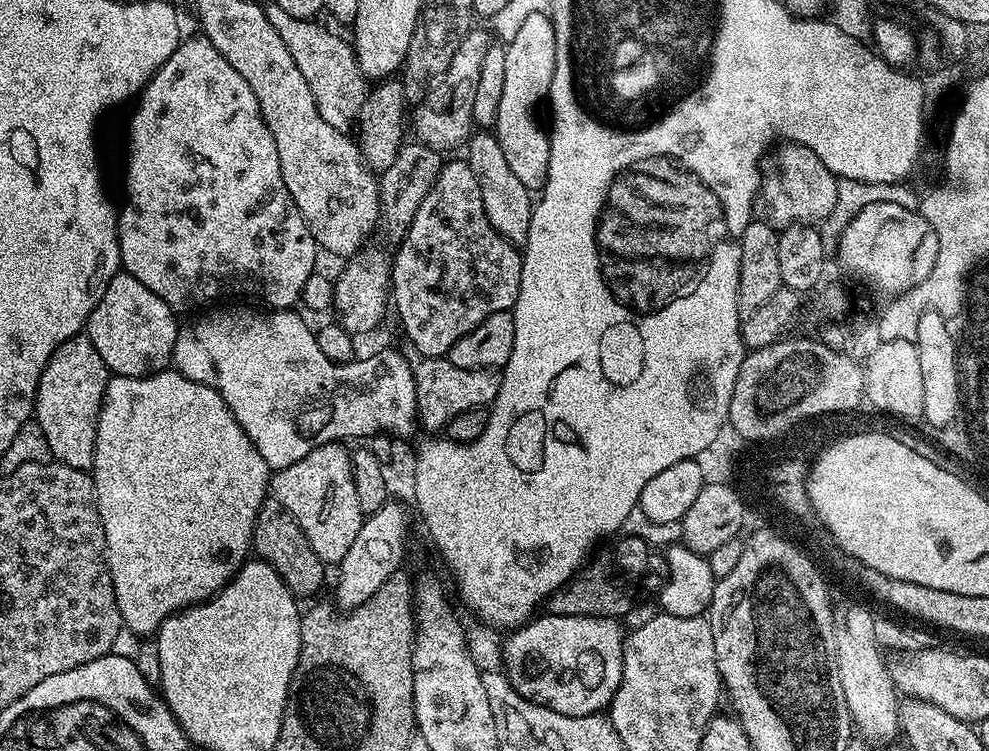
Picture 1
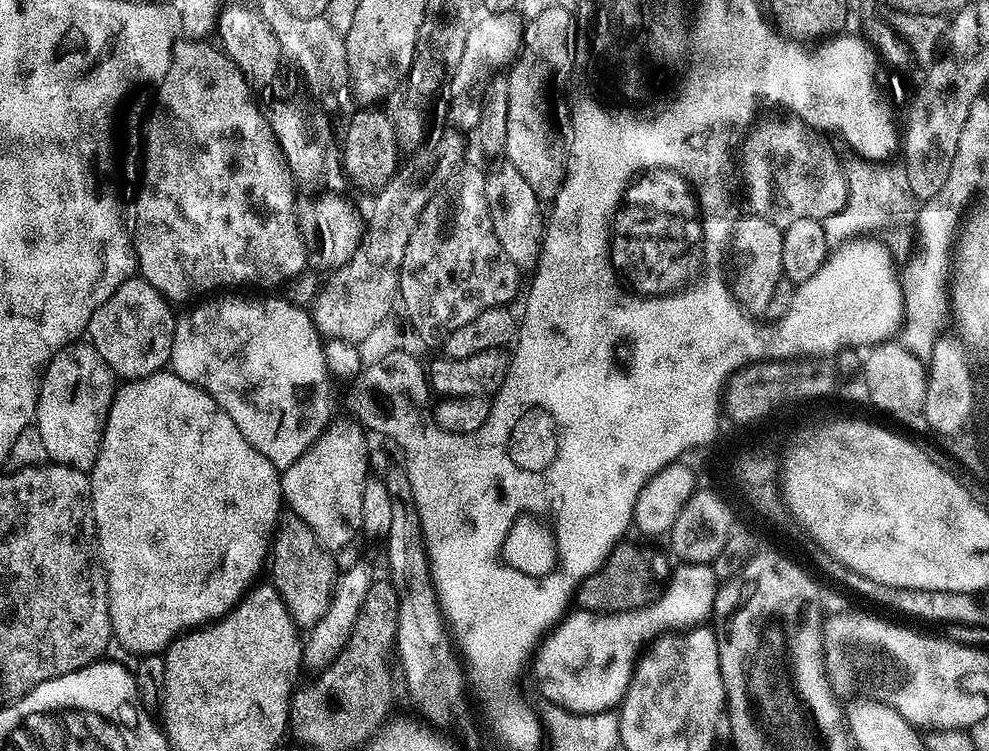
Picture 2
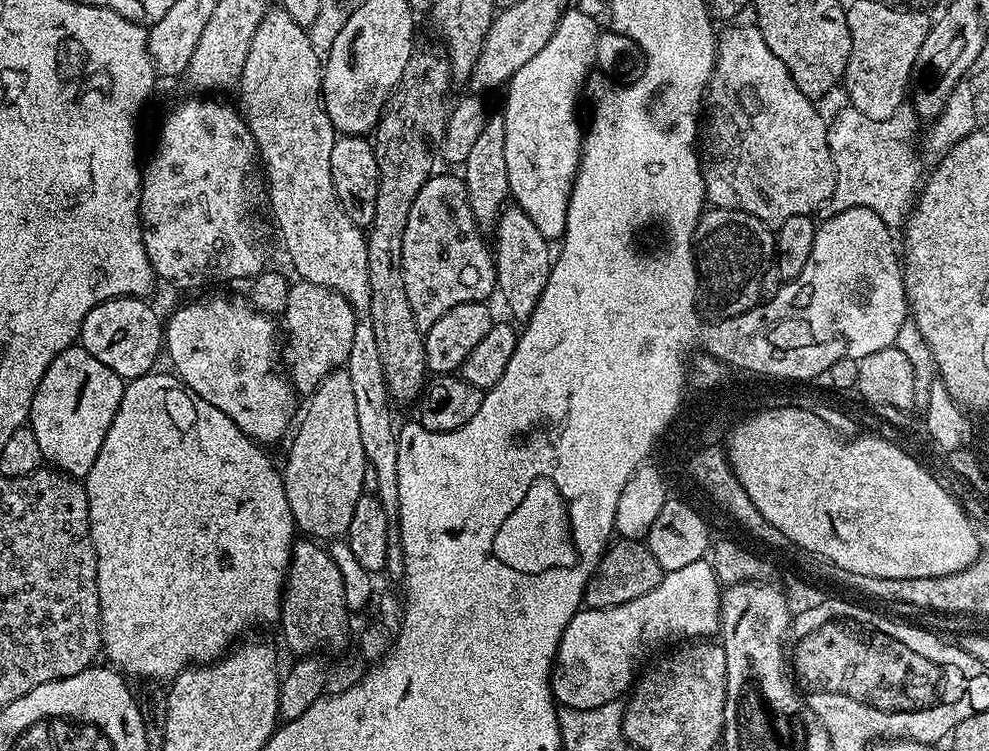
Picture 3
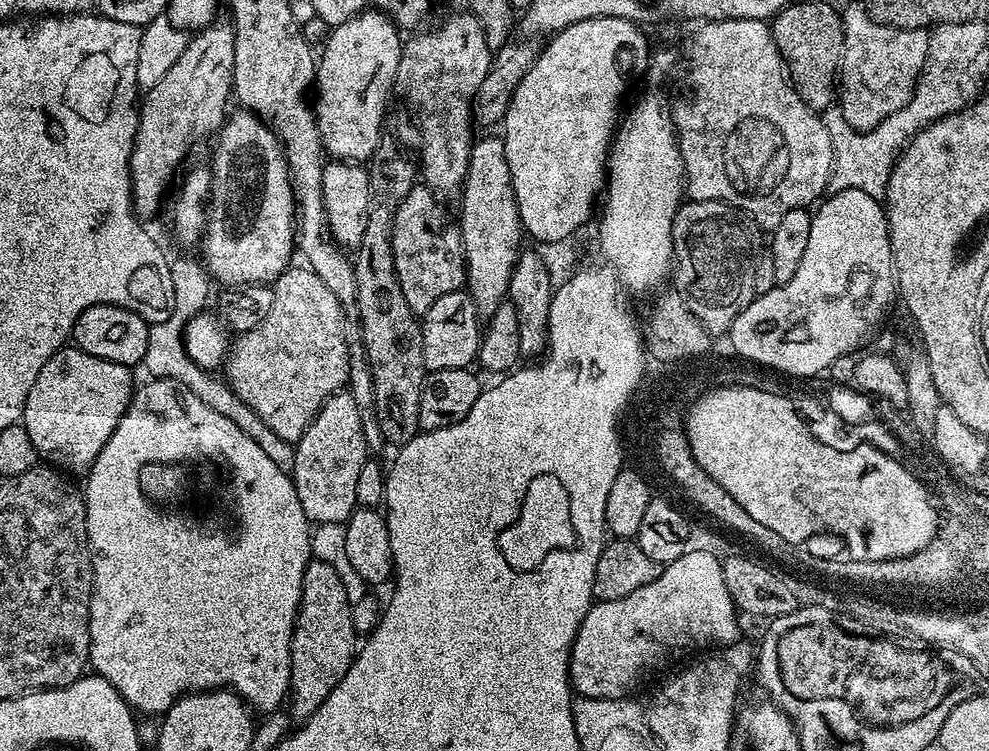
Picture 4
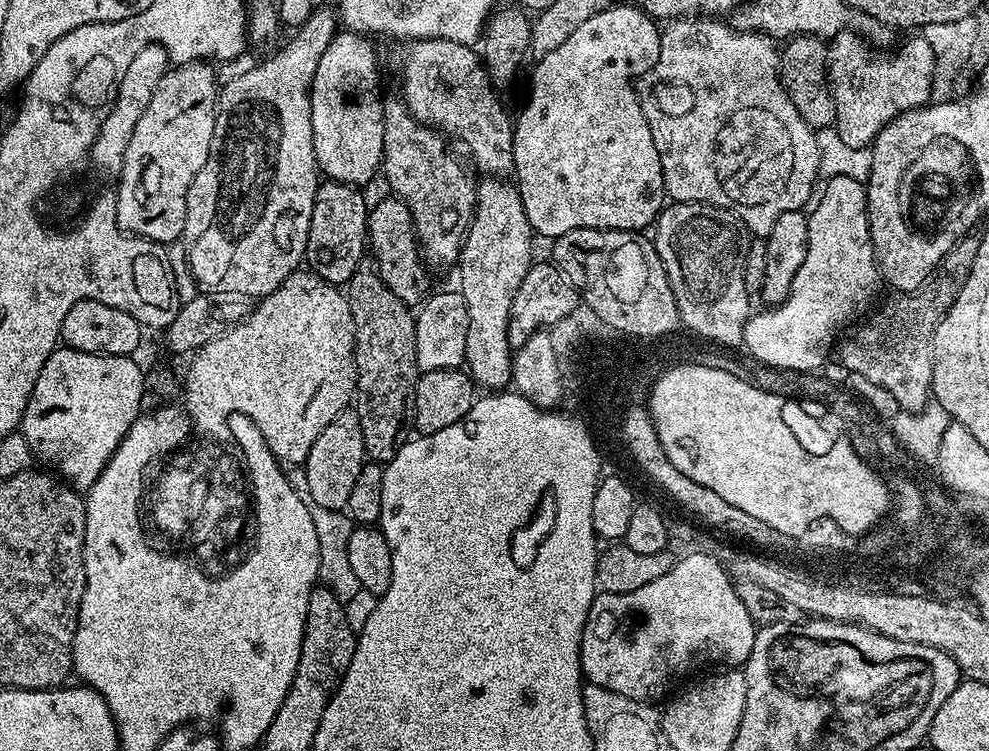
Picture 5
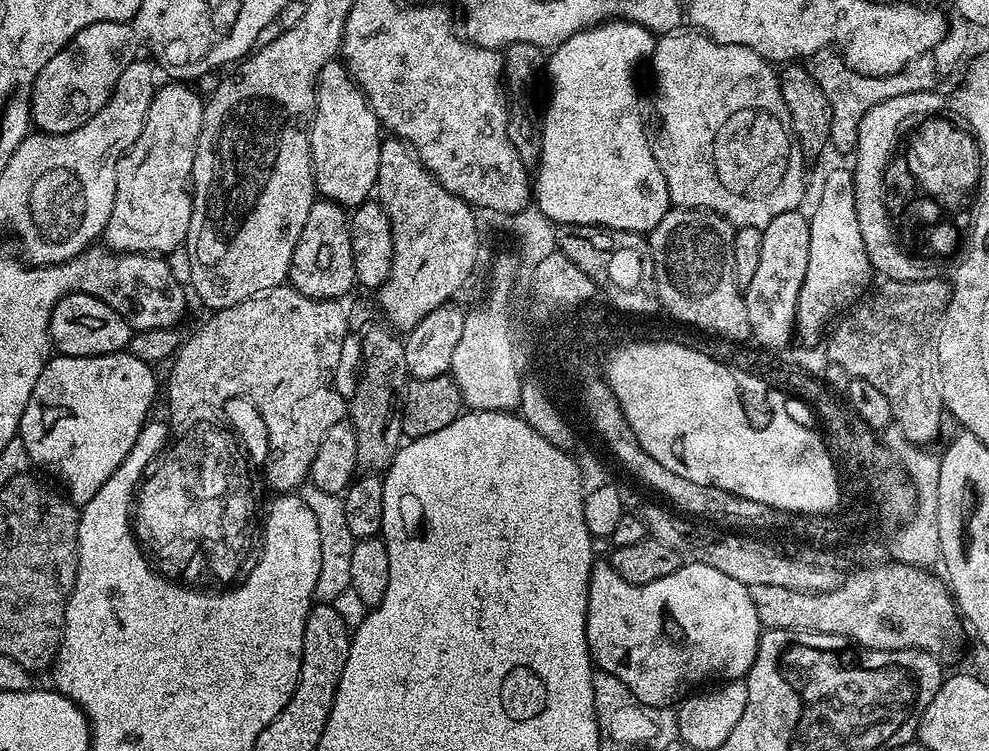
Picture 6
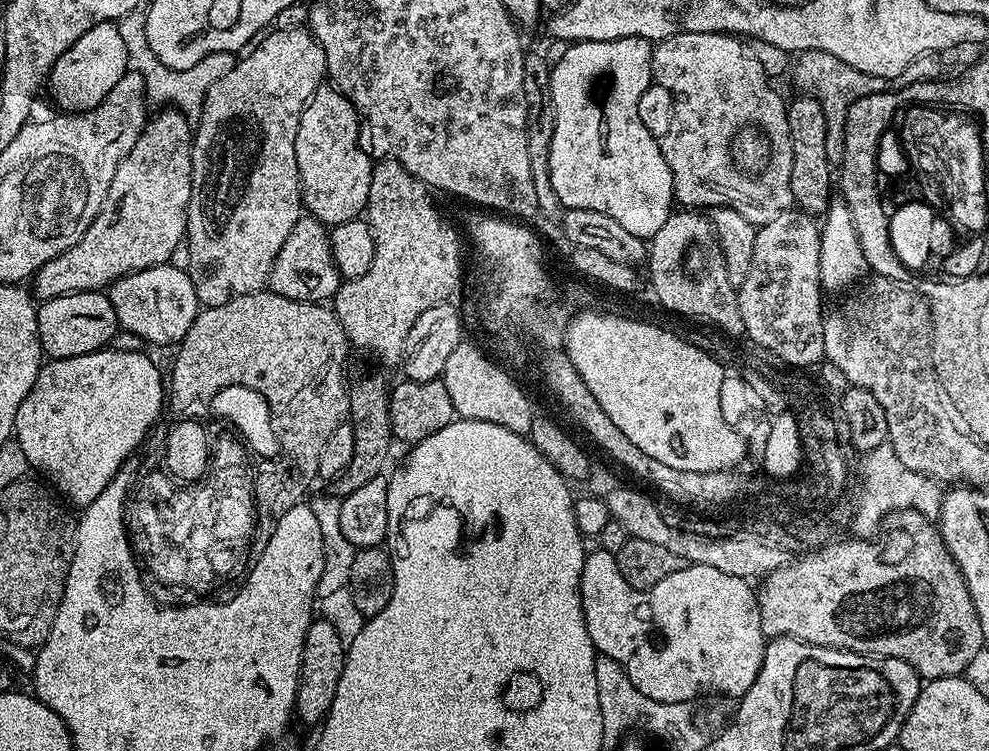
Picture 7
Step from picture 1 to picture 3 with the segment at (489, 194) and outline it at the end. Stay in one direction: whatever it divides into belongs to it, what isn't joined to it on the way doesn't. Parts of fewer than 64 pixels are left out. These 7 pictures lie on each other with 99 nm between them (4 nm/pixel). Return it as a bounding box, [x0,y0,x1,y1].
[494,206,554,322]

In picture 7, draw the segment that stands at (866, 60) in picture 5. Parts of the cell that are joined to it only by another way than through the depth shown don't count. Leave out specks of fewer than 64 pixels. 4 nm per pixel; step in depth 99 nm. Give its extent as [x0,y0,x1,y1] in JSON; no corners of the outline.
[794,50,945,162]

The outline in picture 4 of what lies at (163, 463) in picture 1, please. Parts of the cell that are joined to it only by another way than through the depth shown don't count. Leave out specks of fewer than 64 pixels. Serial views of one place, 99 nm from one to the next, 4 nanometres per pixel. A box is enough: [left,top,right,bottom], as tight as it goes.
[82,379,313,714]

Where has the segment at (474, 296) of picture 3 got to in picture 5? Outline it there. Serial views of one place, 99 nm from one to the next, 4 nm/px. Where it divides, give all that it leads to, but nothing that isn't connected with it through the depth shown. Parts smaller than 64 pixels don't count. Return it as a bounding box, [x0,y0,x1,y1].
[368,194,429,306]

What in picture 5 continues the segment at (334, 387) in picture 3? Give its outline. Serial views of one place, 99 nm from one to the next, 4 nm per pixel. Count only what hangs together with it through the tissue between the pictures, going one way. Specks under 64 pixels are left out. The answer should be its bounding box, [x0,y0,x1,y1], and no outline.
[303,410,366,509]

